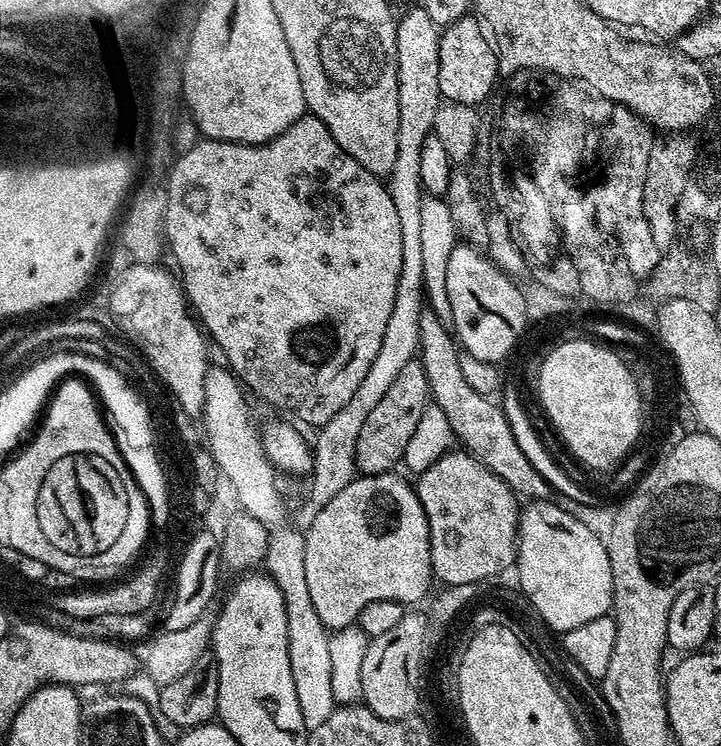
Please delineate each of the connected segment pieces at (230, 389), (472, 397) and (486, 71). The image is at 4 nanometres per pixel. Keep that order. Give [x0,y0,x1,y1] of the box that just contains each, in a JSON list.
[[202,367,338,730],[418,310,554,502],[438,15,498,104]]

